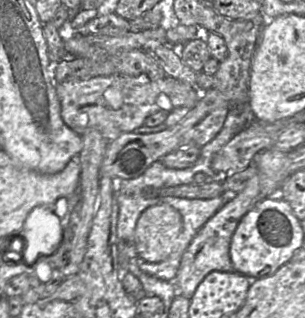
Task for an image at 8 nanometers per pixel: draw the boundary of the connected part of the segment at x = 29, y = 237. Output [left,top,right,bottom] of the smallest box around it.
[22,205,63,265]

